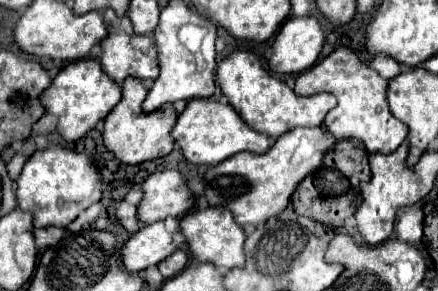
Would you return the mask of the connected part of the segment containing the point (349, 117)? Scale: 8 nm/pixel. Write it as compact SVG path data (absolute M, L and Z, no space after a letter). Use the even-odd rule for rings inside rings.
M337 48L327 58L311 66L297 76L295 94L313 96L317 92L331 92L337 98L337 106L327 116L327 130L337 138L359 138L367 146L367 152L391 154L407 138L407 126L397 122L387 104L387 80L383 80L373 68L363 64L349 48Z

